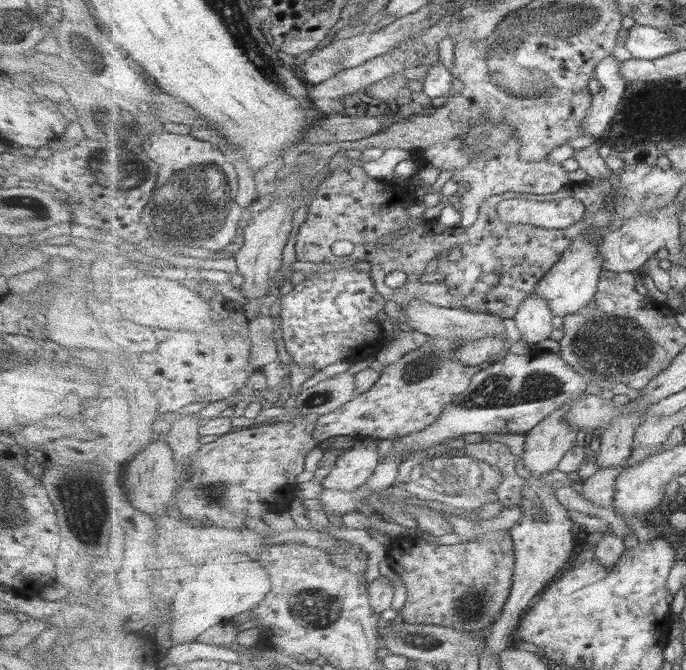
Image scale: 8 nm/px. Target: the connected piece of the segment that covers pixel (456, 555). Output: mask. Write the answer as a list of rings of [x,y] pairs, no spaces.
[[[511,530],[493,531],[477,541],[450,545],[395,534],[386,559],[406,588],[406,601],[400,610],[403,620],[455,628],[477,640],[486,640],[481,630],[492,627],[502,614],[516,574]]]

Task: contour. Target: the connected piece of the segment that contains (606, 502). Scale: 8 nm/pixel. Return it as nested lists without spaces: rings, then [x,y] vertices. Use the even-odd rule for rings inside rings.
[[[625,465],[603,467],[583,482],[582,493],[585,499],[599,507],[611,508],[614,504],[615,480],[625,469]]]

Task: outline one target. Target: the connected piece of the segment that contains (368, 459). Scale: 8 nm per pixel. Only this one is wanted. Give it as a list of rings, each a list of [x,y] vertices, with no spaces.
[[[379,440],[356,441],[339,459],[337,467],[323,480],[323,488],[355,491],[373,476],[379,460]]]

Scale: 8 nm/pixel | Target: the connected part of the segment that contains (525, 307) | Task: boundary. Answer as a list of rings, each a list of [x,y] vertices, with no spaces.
[[[533,293],[519,307],[513,320],[521,332],[521,339],[531,349],[534,349],[534,346],[541,340],[551,338],[553,316],[553,309],[549,307],[549,301],[541,295]]]

